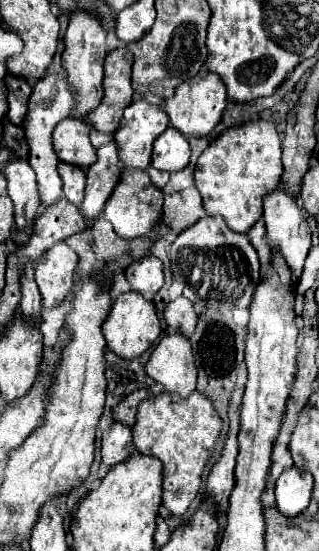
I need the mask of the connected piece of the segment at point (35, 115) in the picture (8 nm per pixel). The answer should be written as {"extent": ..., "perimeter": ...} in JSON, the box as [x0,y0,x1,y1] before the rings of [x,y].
{"extent":[23,71,73,207],"perimeter":[[[61,71],[59,75],[43,77],[37,81],[37,85],[33,87],[33,95],[29,99],[29,113],[23,123],[23,131],[25,131],[27,143],[29,143],[29,159],[27,161],[33,167],[33,171],[37,173],[37,185],[39,185],[43,207],[53,205],[63,195],[61,175],[57,173],[59,157],[57,157],[57,153],[53,153],[51,135],[53,135],[55,125],[65,117],[73,117],[73,89],[69,89],[69,81],[65,81],[65,71]]]}

